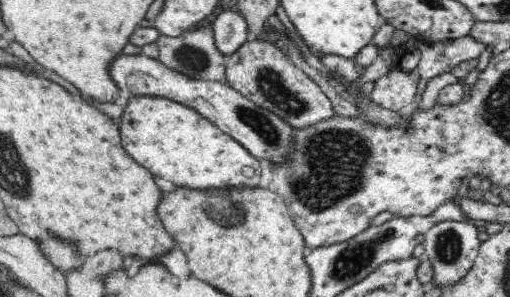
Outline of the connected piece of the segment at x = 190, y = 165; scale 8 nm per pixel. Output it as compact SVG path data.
M130 97L124 103L124 113L119 123L125 150L149 172L173 182L179 188L201 191L221 188L231 191L231 188L247 190L253 186L259 187L262 170L257 158L187 105L167 97Z

